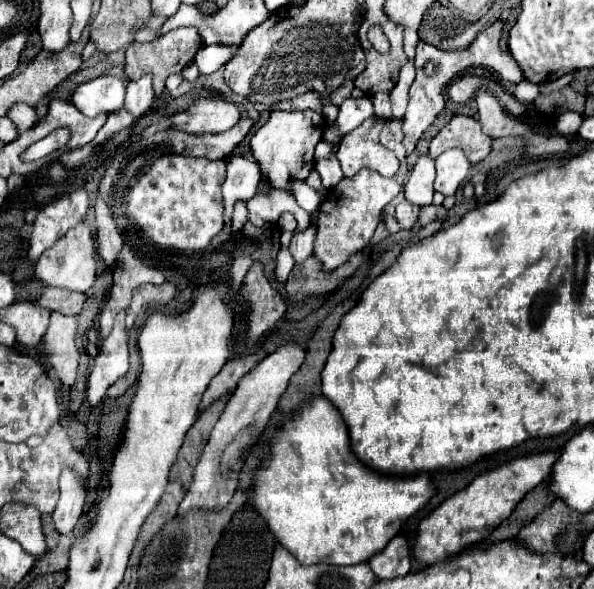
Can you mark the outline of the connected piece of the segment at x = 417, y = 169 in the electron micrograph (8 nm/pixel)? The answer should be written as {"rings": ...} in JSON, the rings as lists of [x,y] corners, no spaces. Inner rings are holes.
{"rings":[[[420,156],[410,172],[406,186],[404,186],[404,194],[410,204],[416,204],[416,206],[432,204],[434,174],[436,174],[434,160],[430,156]]]}

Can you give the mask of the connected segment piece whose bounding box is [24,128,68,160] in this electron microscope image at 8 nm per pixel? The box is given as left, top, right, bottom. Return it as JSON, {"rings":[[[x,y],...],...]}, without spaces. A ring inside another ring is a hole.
{"rings":[[[62,128],[62,130],[56,130],[56,132],[52,132],[50,136],[42,138],[40,142],[32,144],[32,146],[24,152],[24,158],[26,158],[26,160],[44,158],[44,156],[48,156],[50,152],[66,146],[66,142],[68,142],[68,132],[64,132],[64,128]]]}

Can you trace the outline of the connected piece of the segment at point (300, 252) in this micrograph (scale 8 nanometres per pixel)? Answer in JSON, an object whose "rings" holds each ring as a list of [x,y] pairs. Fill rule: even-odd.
{"rings":[[[310,226],[304,232],[294,232],[292,244],[290,244],[290,254],[294,256],[296,264],[302,264],[306,258],[312,256],[312,246],[314,246],[314,238],[316,238],[316,228]]]}

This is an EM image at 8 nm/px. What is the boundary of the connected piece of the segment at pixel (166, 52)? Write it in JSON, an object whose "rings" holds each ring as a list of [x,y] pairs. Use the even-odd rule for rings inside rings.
{"rings":[[[186,26],[186,28],[178,28],[178,30],[172,30],[168,34],[164,34],[160,40],[156,42],[150,42],[150,44],[132,44],[126,48],[126,62],[124,62],[124,76],[126,80],[136,80],[140,78],[142,74],[146,72],[152,72],[154,76],[154,92],[156,96],[160,96],[164,92],[164,80],[168,78],[168,74],[172,72],[180,72],[184,66],[188,66],[198,48],[202,46],[202,40],[200,40],[200,34],[196,28],[192,26]]]}

